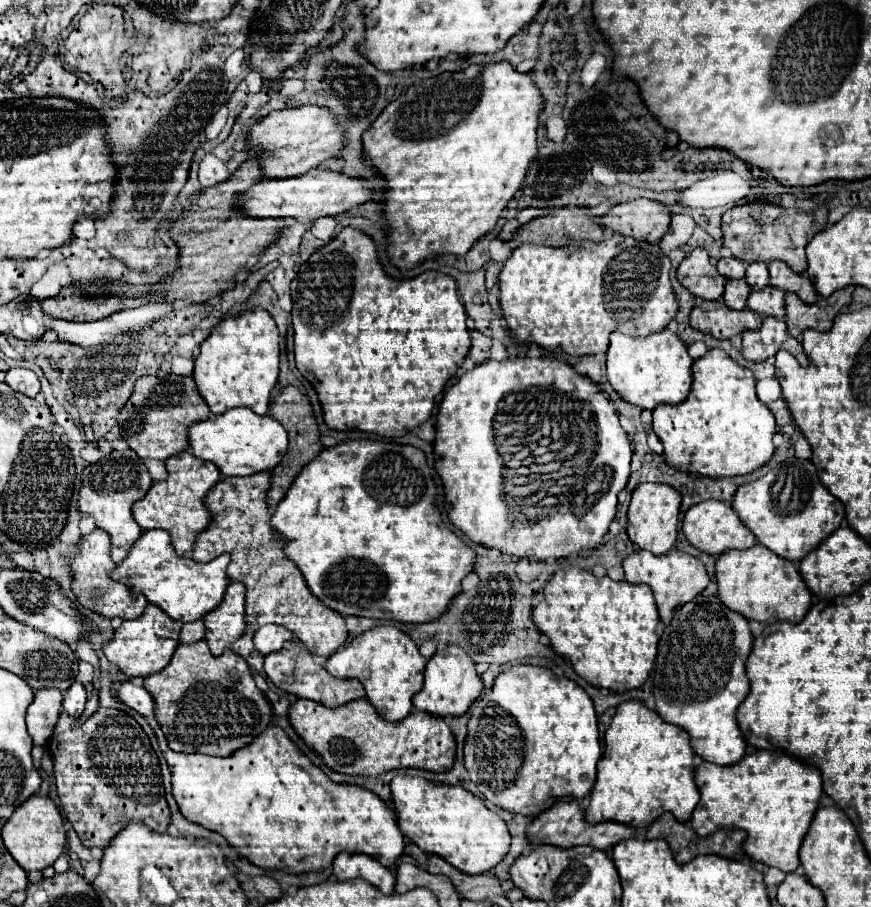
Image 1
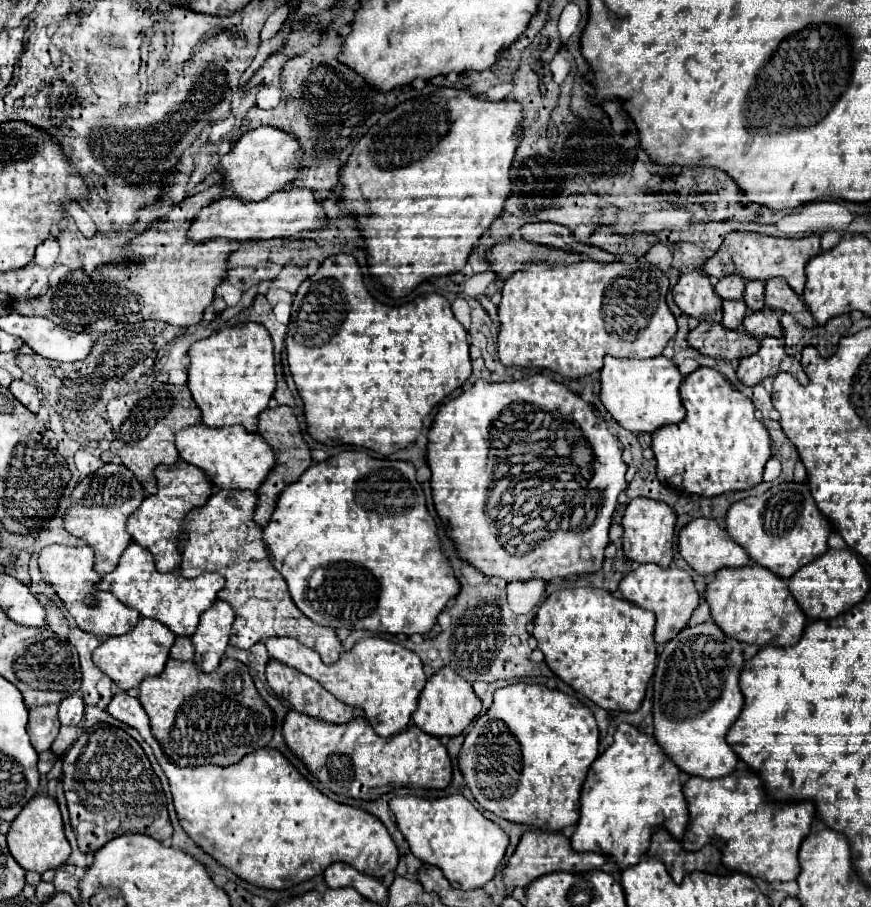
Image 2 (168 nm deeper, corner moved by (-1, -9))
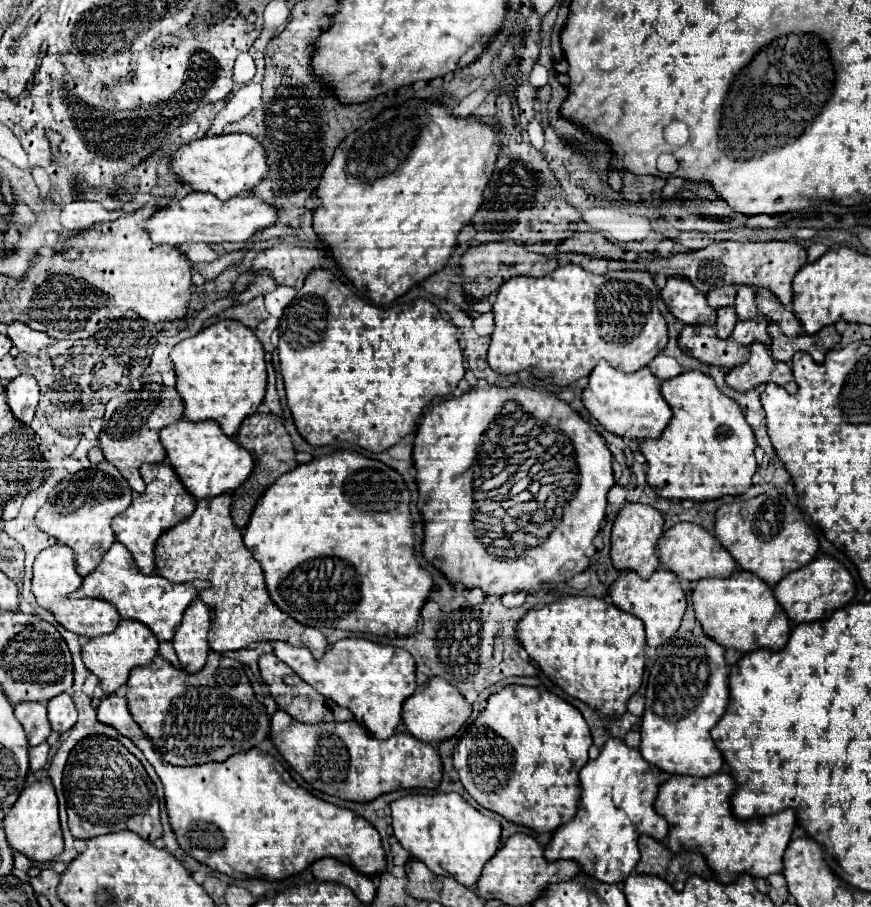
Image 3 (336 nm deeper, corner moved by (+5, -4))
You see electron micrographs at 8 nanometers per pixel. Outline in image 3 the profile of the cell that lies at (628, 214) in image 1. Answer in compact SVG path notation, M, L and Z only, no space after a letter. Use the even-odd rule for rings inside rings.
M574 232L556 246L554 254L562 252L576 252L606 260L620 260L624 256L622 246L618 242L608 242L600 232Z

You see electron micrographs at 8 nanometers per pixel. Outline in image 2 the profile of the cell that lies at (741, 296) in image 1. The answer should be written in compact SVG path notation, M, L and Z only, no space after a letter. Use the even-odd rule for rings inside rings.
M724 301L722 311L724 311L722 323L724 323L728 329L740 329L742 319L744 319L746 313L748 313L748 307L746 307L742 301Z

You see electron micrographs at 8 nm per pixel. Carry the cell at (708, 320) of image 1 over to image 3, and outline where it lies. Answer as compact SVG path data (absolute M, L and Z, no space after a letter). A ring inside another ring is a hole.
M684 326L678 346L704 364L728 370L748 362L748 348L736 344L732 338L718 338L714 326Z

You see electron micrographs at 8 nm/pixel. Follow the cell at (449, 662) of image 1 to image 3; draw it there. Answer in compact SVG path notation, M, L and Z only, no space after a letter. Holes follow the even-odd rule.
M430 678L424 686L418 686L414 696L410 696L402 706L402 720L408 728L408 732L424 742L442 742L452 738L460 726L468 720L472 714L472 706L466 702L466 698L446 680Z

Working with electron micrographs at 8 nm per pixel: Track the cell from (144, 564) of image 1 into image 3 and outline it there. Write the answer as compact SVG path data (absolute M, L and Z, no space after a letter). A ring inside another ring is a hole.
M114 542L110 550L102 556L102 562L94 572L90 572L82 586L70 594L70 598L100 598L116 606L122 618L138 620L144 626L152 630L152 634L158 638L158 642L170 642L174 636L174 630L178 628L184 610L188 604L198 598L200 590L208 588L208 582L186 582L186 584L172 584L162 576L144 576L138 572L128 548L120 542Z

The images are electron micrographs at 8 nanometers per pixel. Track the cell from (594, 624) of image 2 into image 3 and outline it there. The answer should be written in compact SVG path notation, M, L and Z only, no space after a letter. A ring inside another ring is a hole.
M564 596L544 608L530 610L518 624L518 642L528 656L540 666L540 670L560 686L568 696L586 702L592 710L612 718L620 718L626 712L626 704L634 692L638 692L644 674L644 624L636 616L630 616L614 604L600 598Z

